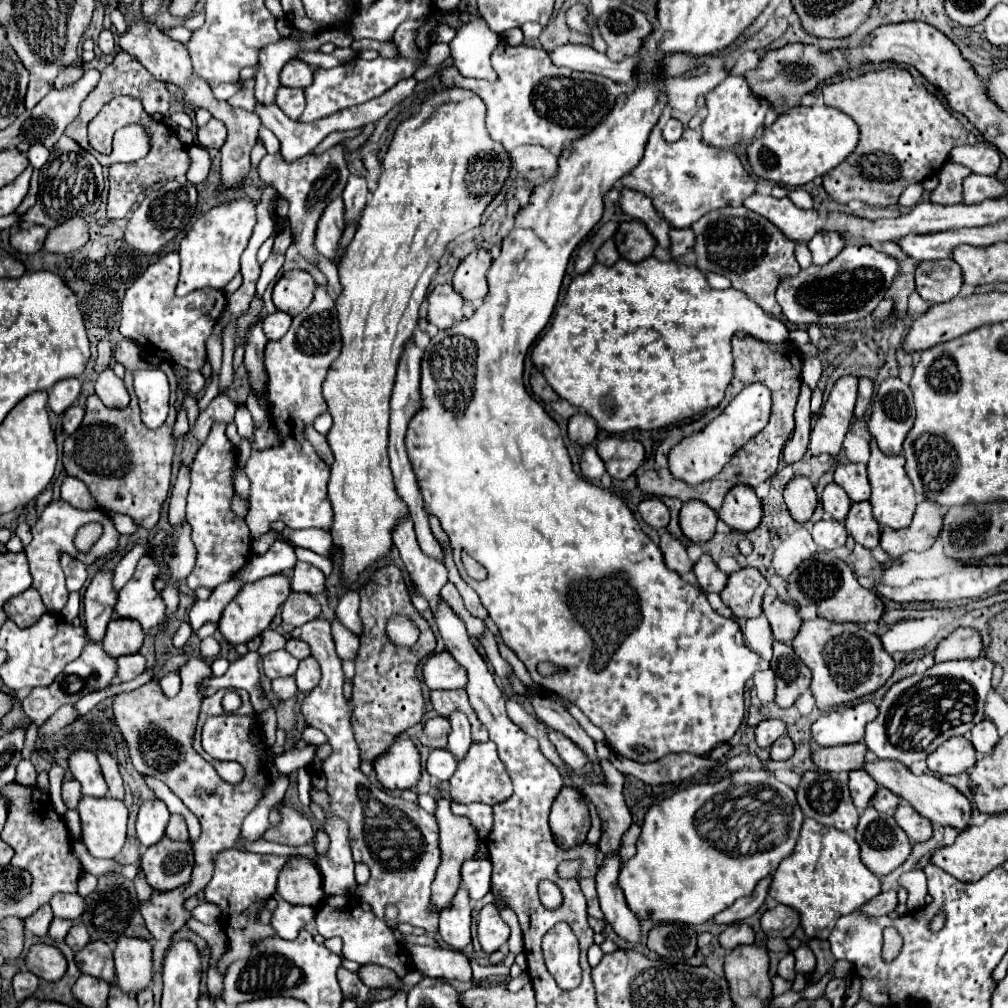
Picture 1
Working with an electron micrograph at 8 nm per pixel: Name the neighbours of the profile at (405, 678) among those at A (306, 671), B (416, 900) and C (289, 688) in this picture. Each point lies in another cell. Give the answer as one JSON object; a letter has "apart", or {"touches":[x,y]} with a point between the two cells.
{"A":"apart","B":{"touches":[354,737]},"C":"apart"}

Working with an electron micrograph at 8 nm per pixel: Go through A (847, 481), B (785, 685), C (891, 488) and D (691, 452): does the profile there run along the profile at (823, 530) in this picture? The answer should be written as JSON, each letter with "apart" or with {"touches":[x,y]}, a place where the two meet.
{"A":"apart","B":"apart","C":"apart","D":"apart"}

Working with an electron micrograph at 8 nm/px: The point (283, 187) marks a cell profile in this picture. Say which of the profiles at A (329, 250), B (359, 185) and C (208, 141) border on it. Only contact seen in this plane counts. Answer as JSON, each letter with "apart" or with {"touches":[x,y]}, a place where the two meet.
{"A":{"touches":[318,223]},"B":{"touches":[345,185]},"C":"apart"}

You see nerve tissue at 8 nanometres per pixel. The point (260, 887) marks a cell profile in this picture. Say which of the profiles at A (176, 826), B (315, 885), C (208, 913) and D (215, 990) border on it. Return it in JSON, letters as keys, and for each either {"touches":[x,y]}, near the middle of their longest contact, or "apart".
{"A":"apart","B":{"touches":[279,874]},"C":{"touches":[217,907]},"D":{"touches":[218,971]}}

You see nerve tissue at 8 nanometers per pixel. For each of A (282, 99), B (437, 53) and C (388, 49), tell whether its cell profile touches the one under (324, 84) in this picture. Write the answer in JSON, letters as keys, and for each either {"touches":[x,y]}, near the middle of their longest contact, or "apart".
{"A":{"touches":[304,104]},"B":{"touches":[427,53]},"C":{"touches":[396,50]}}

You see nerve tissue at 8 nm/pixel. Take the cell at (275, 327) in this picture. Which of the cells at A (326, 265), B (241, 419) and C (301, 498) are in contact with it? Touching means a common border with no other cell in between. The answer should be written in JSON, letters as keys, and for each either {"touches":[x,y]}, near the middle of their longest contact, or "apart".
{"A":"apart","B":"apart","C":{"touches":[285,332]}}

